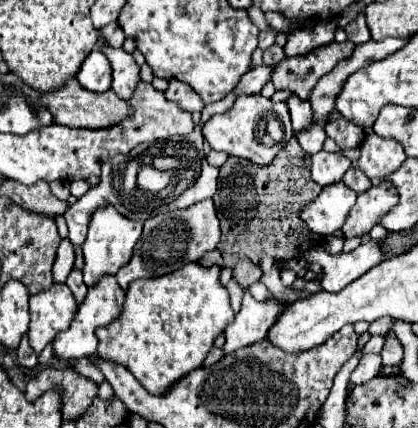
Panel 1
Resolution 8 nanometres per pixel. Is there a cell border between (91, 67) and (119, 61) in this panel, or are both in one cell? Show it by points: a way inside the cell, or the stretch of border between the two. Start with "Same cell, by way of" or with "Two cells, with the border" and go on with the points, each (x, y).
Two cells, with the border (96, 48), (100, 49), (100, 52), (104, 53), (104, 56), (106, 56), (106, 58), (108, 59), (109, 67), (111, 67), (112, 69), (111, 89)

